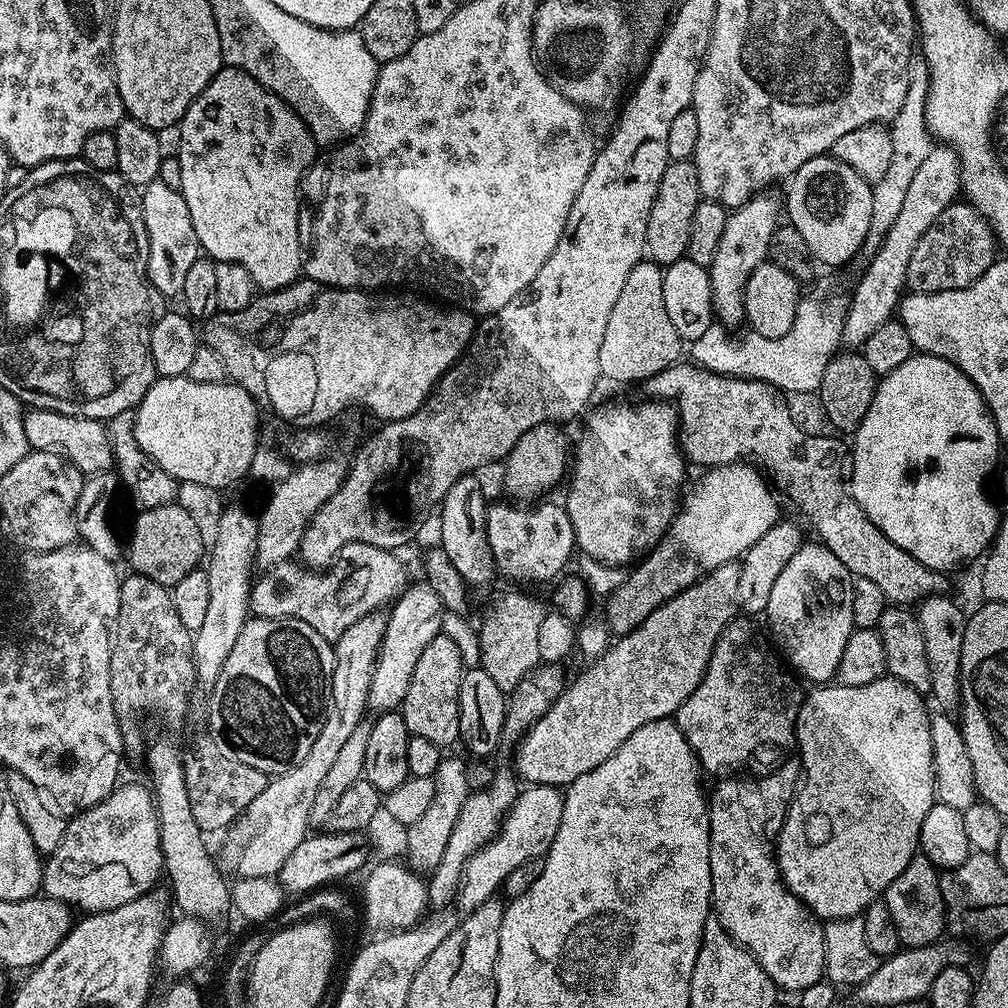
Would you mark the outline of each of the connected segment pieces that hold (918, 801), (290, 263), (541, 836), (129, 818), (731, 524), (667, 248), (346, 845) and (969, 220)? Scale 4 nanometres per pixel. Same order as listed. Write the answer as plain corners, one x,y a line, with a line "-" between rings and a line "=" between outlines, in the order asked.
883,675
879,680
866,682
866,686
842,686
833,683
831,686
816,686
812,693
805,695
800,702
796,719
795,747
800,748
798,763
802,769
802,779
798,791
788,806
784,823
779,825
778,839
774,844
776,864
780,868
780,876
788,887
806,905
809,912
821,921
848,919
860,916
865,908
881,899
882,893
906,870
912,857
917,855
920,846
920,827
922,818
930,814
932,805
937,803
934,786
934,762
932,761
932,743
930,742
930,712
924,709
925,697
916,692
906,682
894,680
890,675
=
221,67
219,74
211,80
198,94
198,98
186,114
180,119
178,125
180,131
180,181
178,187
180,193
186,198
186,206
190,210
190,222
194,222
194,234
198,234
198,242
201,249
211,259
219,262
238,262
250,270
250,278
254,278
257,289
275,290
285,288
287,284
295,284
302,272
302,252
300,256
300,179
304,171
312,164
316,156
318,145
316,139
310,134
308,127
302,122
302,118
286,103
278,94
274,94
266,86
262,86
250,74
246,74
241,68
=
550,784
528,786
517,795
512,809
504,815
498,834
486,846
482,846
469,858
462,870
460,885
456,890
455,907
467,914
482,902
493,899
503,889
506,874
510,874
522,862
543,857
558,834
564,809
564,792
=
124,784
112,789
112,792
102,798
102,802
98,802
94,806
90,806
86,811
79,812
77,816
73,816
65,823
64,833
62,834
62,842
58,844
58,850
54,850
48,857
44,866
44,879
42,881
42,892
51,898
63,904
68,905
73,910
79,910
81,913
91,914
93,912
109,912
118,906
126,906
126,902
134,902
134,898
139,896
147,896
153,891
152,888
156,884
156,879
161,879
164,872
164,859
162,858
162,850
160,849
160,823
156,817
156,803
153,800
153,793
147,787
145,789
140,784
=
745,461
719,464
705,471
705,476
693,486
692,493
689,496
687,493
686,503
677,511
660,543
631,569
632,573
629,571
625,575
622,584
607,597
606,624
613,633
631,632
659,604
674,598
701,580
707,572
743,557
750,546
777,524
782,518
780,504
774,496
775,491
770,486
768,488
758,471
755,465
=
673,160
658,182
658,194
654,206
650,206
650,218
646,222
647,255
652,263
667,266
685,259
690,242
690,222
694,222
694,210
702,199
698,186
698,170
691,160
=
328,830
325,836
309,834
290,853
290,858
286,858
286,862
282,862
278,873
278,883
288,894
292,894
292,892
296,892
295,894
315,892
319,888
344,882
340,880
354,875
360,867
363,869
369,863
368,852
370,854
369,845
366,843
365,837
359,832
=
953,202
918,238
910,267
906,270
906,285
912,292
941,292
958,290
970,286
998,258
998,241
992,232
992,225
983,214
967,202

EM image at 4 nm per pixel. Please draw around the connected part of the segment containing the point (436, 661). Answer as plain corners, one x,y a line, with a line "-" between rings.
438,635
429,642
426,650
418,657
418,663
414,665
414,675
410,678
410,690
406,690
406,698
402,705
402,715
409,733
418,738
426,738
429,742
434,742
441,746
457,743
460,740
460,703
458,694
462,686
462,678
466,671
466,665
462,662
462,654
458,651
450,638

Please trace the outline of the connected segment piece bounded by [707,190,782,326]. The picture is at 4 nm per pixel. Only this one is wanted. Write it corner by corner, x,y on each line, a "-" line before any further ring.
765,190
751,196
742,206
731,209
726,218
726,230
722,230
722,239
718,250
714,252
712,263
708,265
710,290
712,291
712,310
715,319
725,326
745,323
744,295
746,282
750,274
758,270
760,264
768,260
770,238
782,220
782,196
776,190

